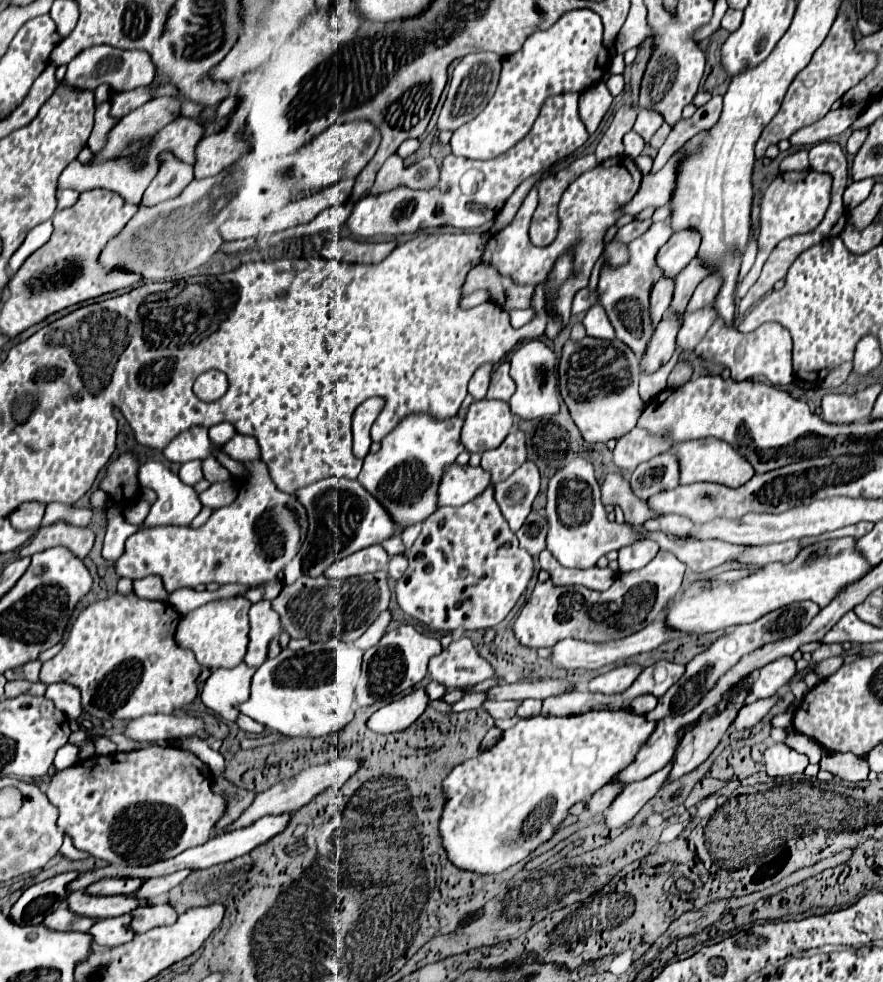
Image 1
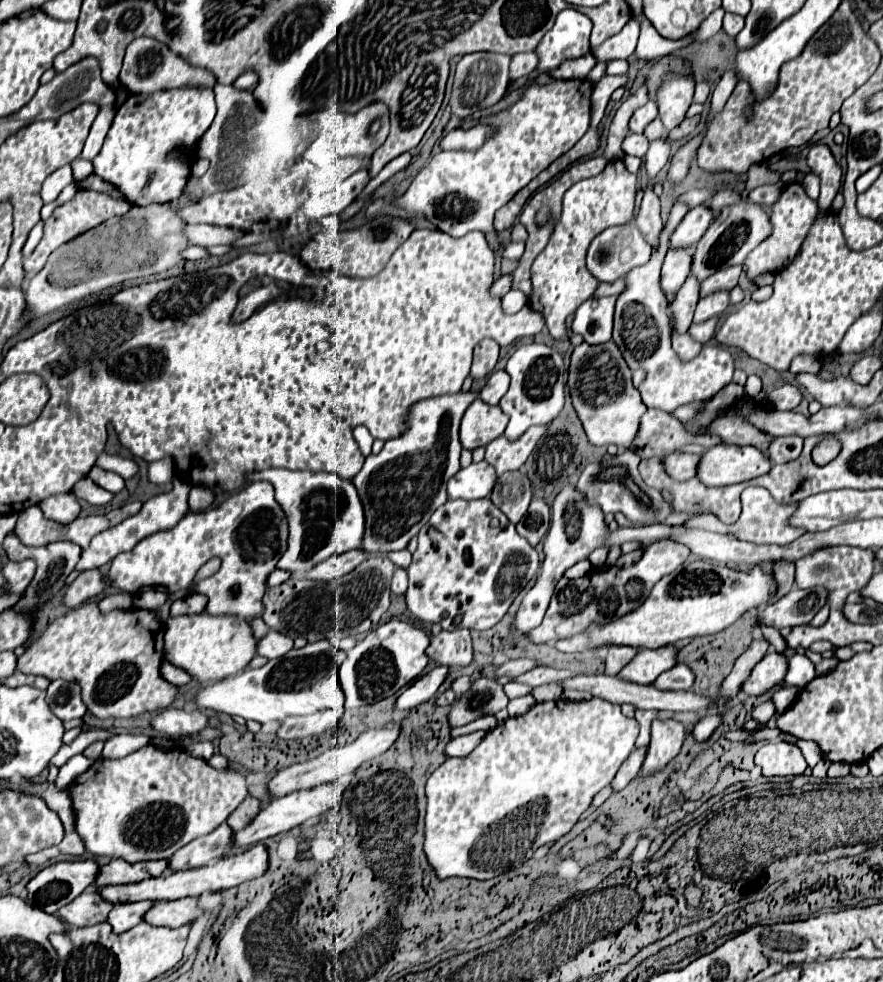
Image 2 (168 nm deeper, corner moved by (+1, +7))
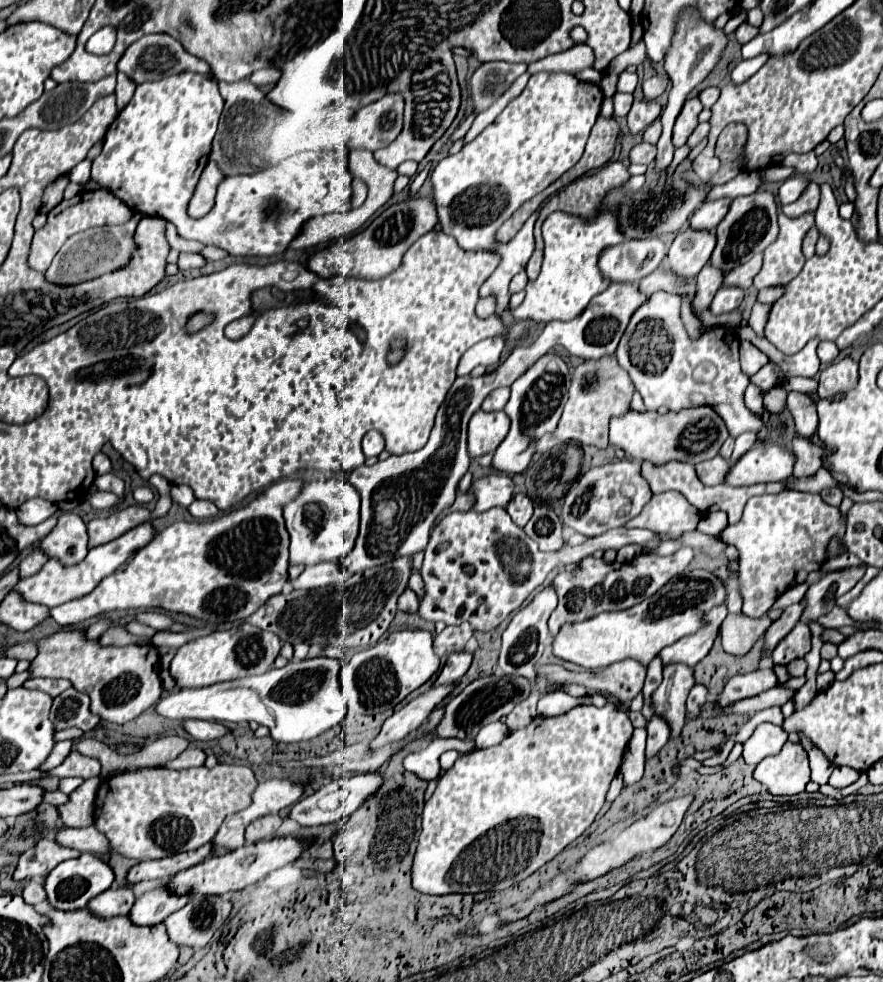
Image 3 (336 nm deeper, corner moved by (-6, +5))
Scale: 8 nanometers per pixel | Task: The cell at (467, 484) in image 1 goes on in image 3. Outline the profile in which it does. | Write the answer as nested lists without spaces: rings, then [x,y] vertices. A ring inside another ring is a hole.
[[[489,473],[481,479],[477,479],[473,485],[473,495],[477,497],[475,503],[475,511],[487,511],[491,507],[507,507],[507,503],[513,497],[513,481],[507,475],[499,475],[499,473]]]

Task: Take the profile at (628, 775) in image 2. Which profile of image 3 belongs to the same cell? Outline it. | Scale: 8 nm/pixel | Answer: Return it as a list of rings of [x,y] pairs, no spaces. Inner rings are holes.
[[[653,715],[653,719],[647,725],[649,737],[647,737],[647,757],[653,757],[667,741],[669,741],[669,723],[663,717]]]

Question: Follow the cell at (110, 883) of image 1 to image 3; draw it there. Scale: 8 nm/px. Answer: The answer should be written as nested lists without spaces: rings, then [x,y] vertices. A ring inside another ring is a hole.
[[[209,843],[209,845],[203,845],[201,849],[197,849],[193,853],[177,853],[173,857],[165,857],[165,859],[157,859],[157,861],[143,861],[129,871],[127,881],[139,883],[139,881],[149,881],[149,879],[173,877],[181,869],[189,869],[189,867],[201,863],[203,859],[207,859],[213,853],[213,847],[215,845]]]

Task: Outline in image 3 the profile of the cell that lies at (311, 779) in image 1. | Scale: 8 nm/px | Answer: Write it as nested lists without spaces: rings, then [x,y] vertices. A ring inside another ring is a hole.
[[[437,685],[431,687],[429,691],[417,695],[413,701],[409,701],[403,709],[395,711],[385,723],[379,733],[379,737],[371,743],[373,749],[385,745],[385,743],[395,743],[419,729],[419,725],[429,717],[429,713],[453,693],[455,685]]]

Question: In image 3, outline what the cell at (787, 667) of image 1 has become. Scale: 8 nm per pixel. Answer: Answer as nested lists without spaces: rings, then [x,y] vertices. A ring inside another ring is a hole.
[[[757,669],[757,671],[745,673],[745,675],[737,675],[723,687],[721,695],[715,701],[715,707],[723,709],[741,699],[755,697],[775,685],[777,685],[777,677],[773,673],[773,669]]]

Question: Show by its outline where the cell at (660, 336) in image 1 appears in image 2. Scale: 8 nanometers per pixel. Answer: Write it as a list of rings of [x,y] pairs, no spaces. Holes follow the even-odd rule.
[[[686,279],[686,283],[680,287],[680,291],[676,293],[676,297],[672,299],[672,303],[668,305],[670,311],[670,329],[672,333],[686,333],[690,323],[692,323],[692,315],[694,315],[694,307],[698,303],[698,279]]]

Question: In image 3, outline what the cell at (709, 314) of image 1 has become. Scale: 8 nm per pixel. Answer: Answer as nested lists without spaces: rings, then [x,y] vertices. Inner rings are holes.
[[[721,287],[711,303],[711,311],[713,315],[721,315],[721,313],[729,313],[735,307],[741,305],[745,291],[741,287]]]

